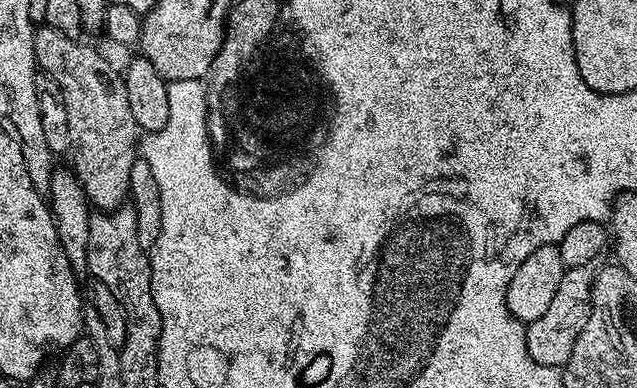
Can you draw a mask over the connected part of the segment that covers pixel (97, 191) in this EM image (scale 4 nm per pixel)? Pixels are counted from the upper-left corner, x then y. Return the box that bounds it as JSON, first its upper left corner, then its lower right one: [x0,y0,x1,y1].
[34,25,140,214]

